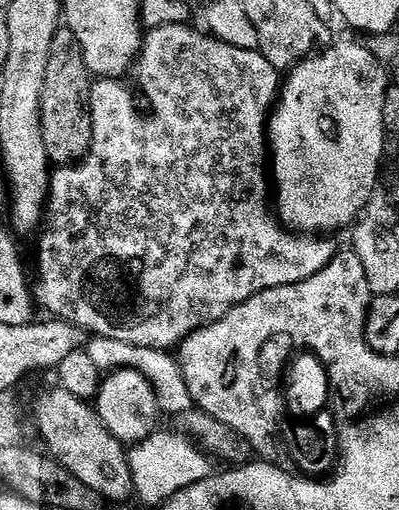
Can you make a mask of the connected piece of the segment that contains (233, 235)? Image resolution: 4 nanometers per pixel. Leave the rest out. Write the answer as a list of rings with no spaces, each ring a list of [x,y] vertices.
[[[171,23],[170,25],[153,27],[145,34],[144,41],[140,45],[139,56],[134,64],[134,76],[136,75],[136,83],[140,86],[141,93],[148,98],[148,103],[152,106],[152,112],[150,112],[149,115],[143,115],[143,113],[136,108],[135,97],[123,87],[123,82],[121,82],[120,79],[97,78],[92,84],[92,144],[88,146],[88,154],[85,155],[83,159],[71,165],[57,166],[52,173],[52,185],[48,188],[46,218],[43,220],[42,230],[39,232],[39,235],[41,234],[40,252],[36,255],[34,299],[43,310],[45,307],[45,309],[49,311],[47,313],[49,316],[57,319],[65,319],[68,323],[73,323],[76,327],[83,327],[85,332],[93,333],[102,339],[126,341],[130,345],[153,347],[159,351],[179,348],[180,342],[190,333],[197,331],[200,327],[205,327],[208,323],[218,322],[222,317],[226,317],[226,313],[230,313],[230,309],[242,305],[250,297],[254,297],[266,289],[274,289],[282,285],[294,285],[298,281],[306,281],[310,277],[314,277],[314,273],[318,273],[322,269],[326,269],[326,265],[330,265],[330,261],[336,256],[338,250],[337,244],[334,245],[328,240],[331,238],[321,237],[316,233],[297,233],[285,227],[274,214],[274,207],[270,202],[270,140],[268,138],[268,124],[270,122],[270,116],[278,102],[278,96],[282,86],[281,72],[276,71],[274,65],[270,65],[270,61],[266,61],[266,57],[259,49],[255,51],[251,51],[250,49],[238,49],[238,45],[226,45],[226,41],[215,38],[203,30],[201,31],[202,32],[195,31],[192,25],[188,23]]]

